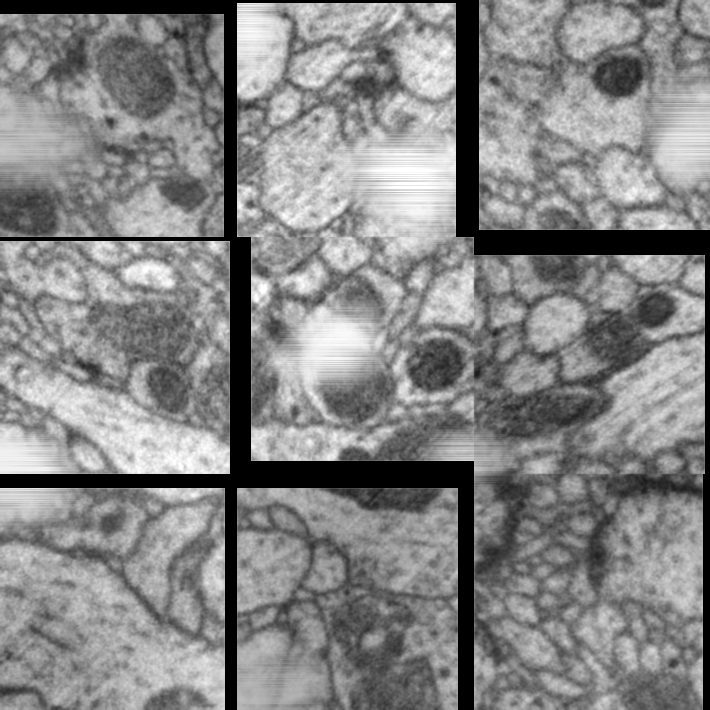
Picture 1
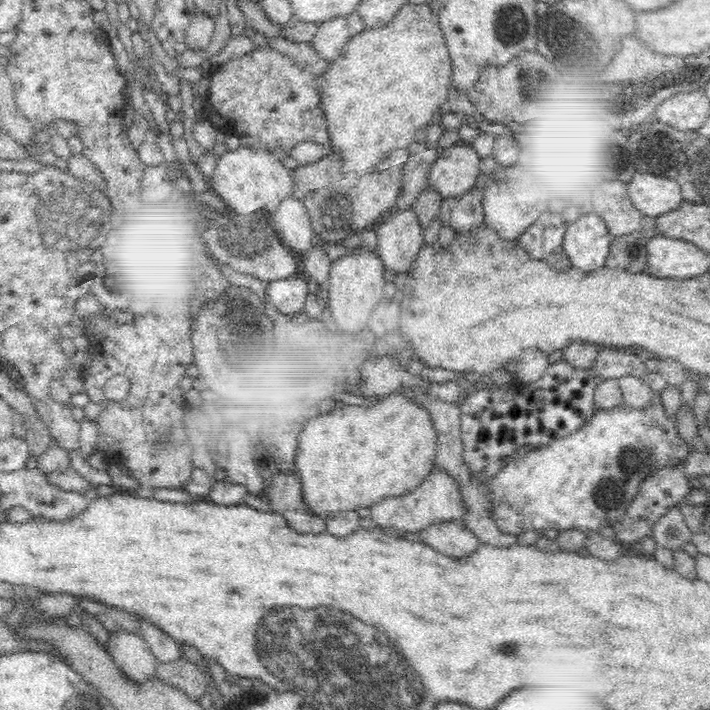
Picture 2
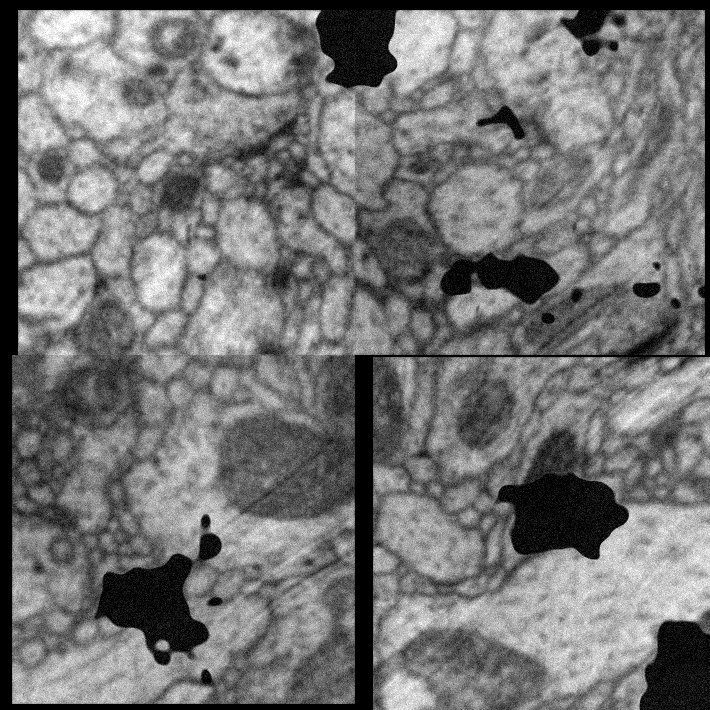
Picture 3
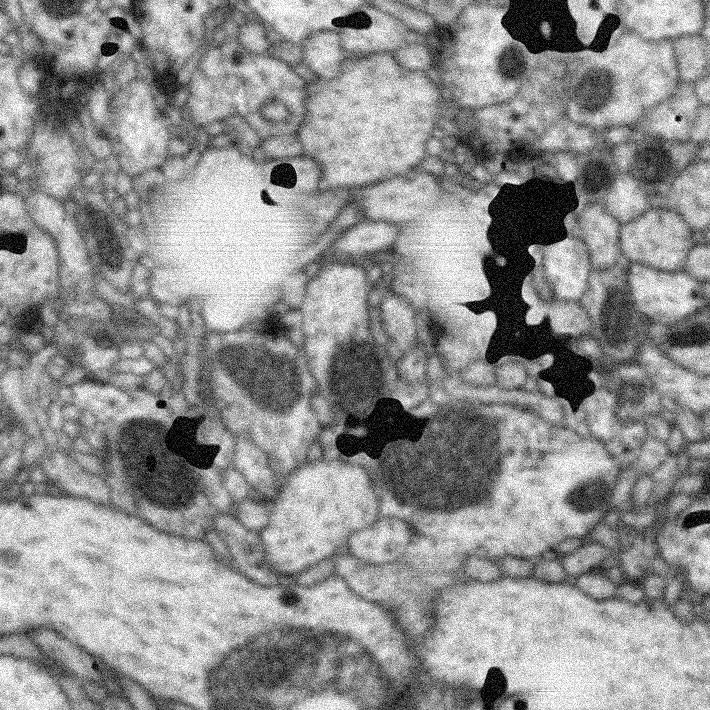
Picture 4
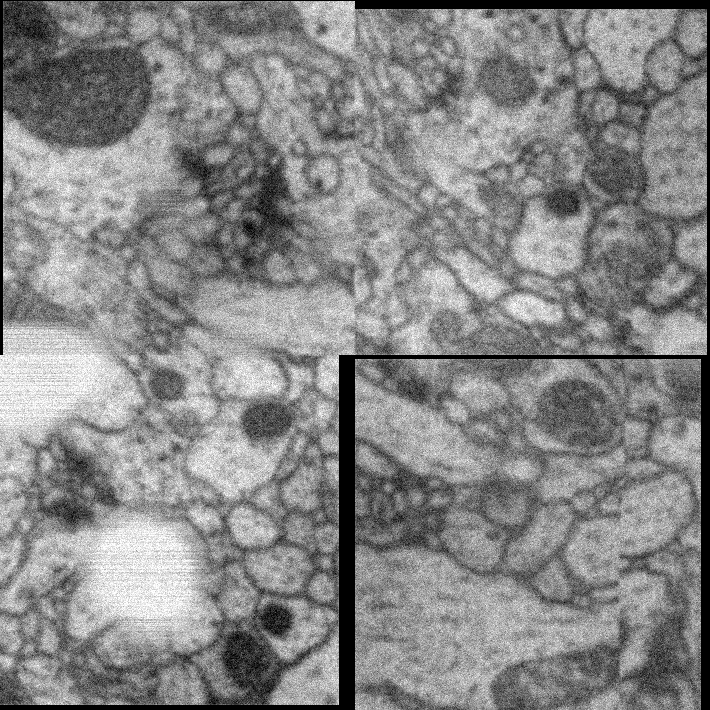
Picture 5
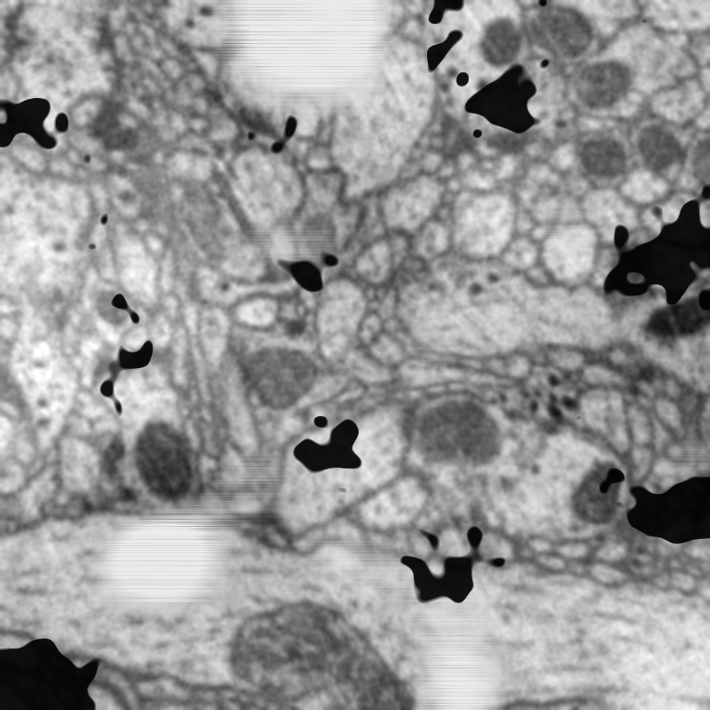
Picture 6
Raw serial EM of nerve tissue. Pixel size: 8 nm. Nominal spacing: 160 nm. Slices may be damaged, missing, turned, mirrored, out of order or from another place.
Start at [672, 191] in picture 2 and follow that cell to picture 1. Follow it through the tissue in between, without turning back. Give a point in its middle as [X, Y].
[626, 178]

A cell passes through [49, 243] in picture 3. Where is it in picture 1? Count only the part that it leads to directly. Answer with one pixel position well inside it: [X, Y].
[655, 260]

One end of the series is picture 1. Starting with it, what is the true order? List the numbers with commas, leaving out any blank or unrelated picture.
1, 5, 3, 4, 6, 2

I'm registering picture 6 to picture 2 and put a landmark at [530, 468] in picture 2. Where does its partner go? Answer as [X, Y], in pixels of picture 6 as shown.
[522, 456]

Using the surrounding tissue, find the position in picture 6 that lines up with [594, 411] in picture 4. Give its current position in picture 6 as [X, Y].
[588, 414]

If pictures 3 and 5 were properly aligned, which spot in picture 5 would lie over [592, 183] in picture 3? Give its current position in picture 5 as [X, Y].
[478, 208]

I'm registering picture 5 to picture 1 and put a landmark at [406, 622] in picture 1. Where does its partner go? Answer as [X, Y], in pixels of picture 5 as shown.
[58, 267]

